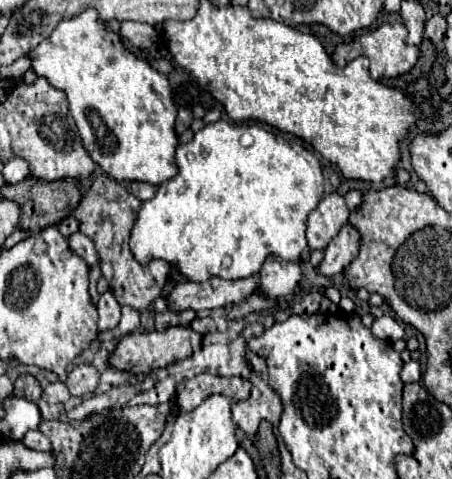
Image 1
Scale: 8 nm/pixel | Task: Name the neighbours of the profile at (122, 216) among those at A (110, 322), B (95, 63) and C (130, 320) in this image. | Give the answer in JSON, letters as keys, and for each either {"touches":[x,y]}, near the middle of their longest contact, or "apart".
{"A":{"touches":[114,297]},"B":{"touches":[114,178]},"C":{"touches":[131,306]}}

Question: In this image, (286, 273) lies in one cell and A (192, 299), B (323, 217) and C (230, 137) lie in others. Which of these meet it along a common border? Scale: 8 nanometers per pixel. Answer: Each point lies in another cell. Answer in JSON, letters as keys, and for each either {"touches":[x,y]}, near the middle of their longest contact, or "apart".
{"A":{"touches":[257,283]},"B":"apart","C":{"touches":[277,256]}}

